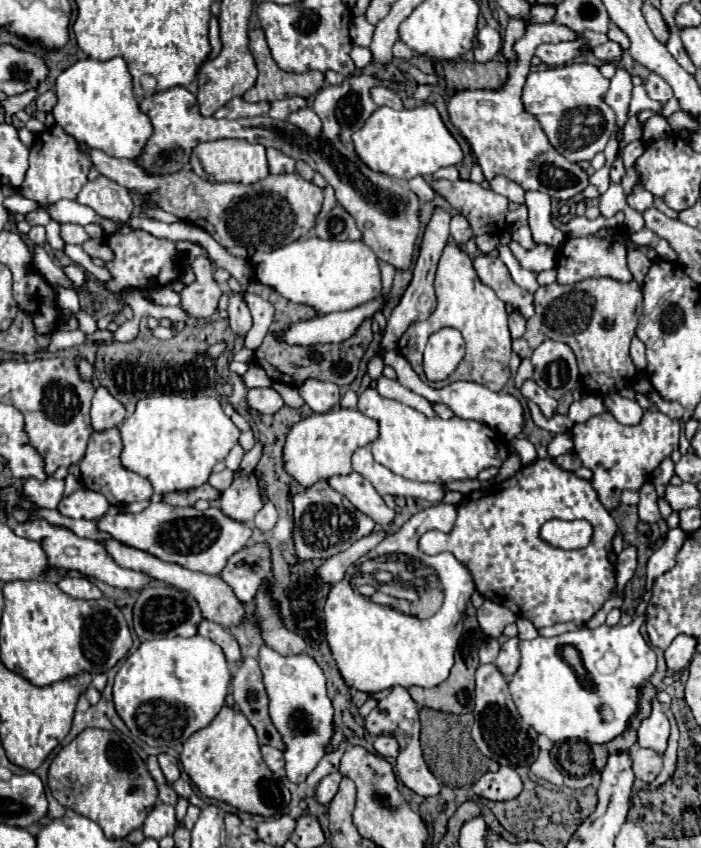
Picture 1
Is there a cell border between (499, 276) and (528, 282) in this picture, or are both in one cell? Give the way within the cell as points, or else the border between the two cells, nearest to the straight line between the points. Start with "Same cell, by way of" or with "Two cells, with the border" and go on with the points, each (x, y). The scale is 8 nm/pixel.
Two cells, with the border (499, 257), (508, 267), (514, 282), (520, 288), (533, 293)

